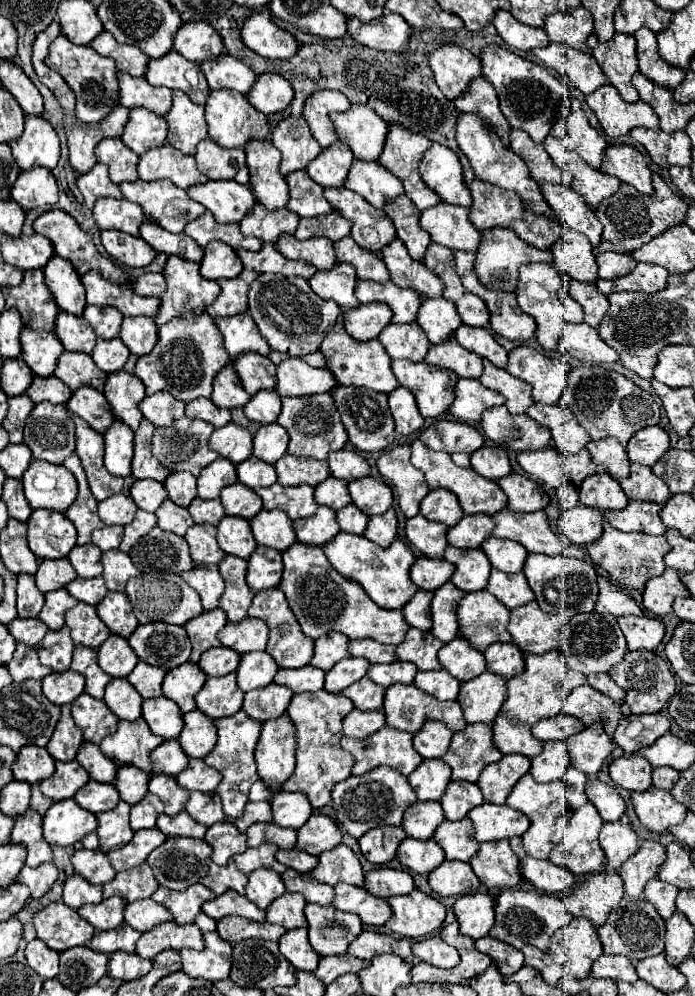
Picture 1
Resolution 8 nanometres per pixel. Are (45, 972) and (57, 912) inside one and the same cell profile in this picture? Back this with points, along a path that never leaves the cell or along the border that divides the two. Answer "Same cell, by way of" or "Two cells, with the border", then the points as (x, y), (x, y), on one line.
Two cells, with the border (36, 937), (39, 940), (42, 940), (45, 944), (47, 944), (47, 946), (49, 946), (51, 950), (56, 950), (60, 953)

